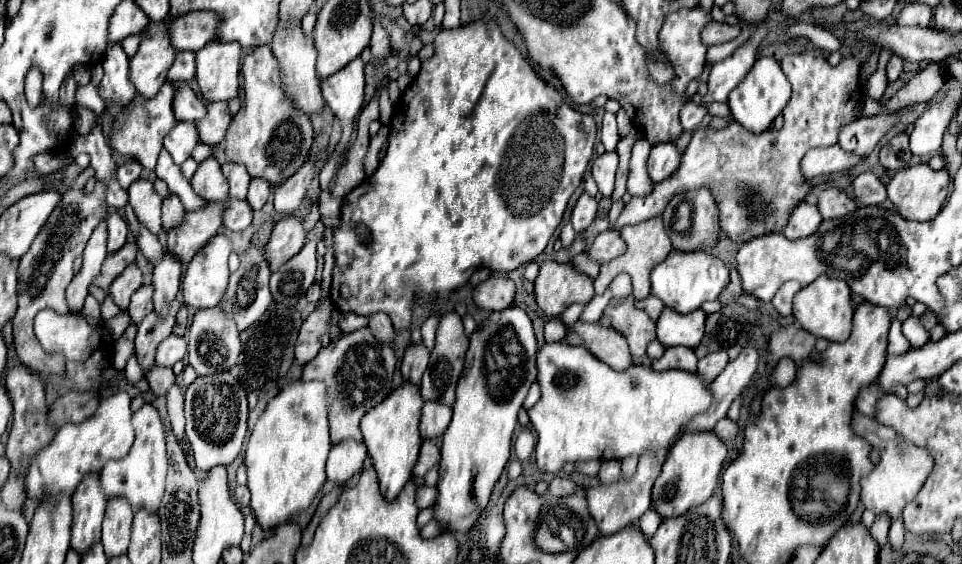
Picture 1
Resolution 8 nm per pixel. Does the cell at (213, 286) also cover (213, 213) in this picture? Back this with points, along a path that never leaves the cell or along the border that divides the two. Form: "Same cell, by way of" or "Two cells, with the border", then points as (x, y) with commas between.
Two cells, with the border (185, 267), (193, 260), (195, 253), (203, 245), (206, 245), (215, 235), (222, 232)

